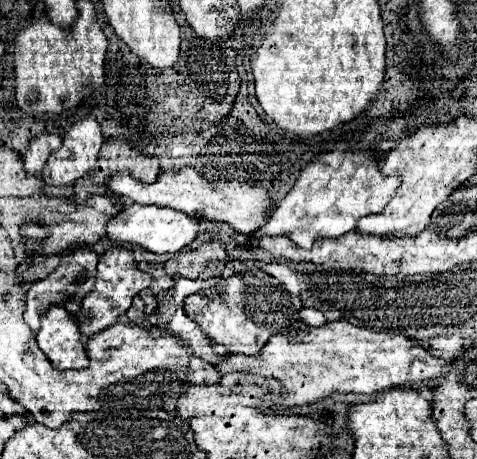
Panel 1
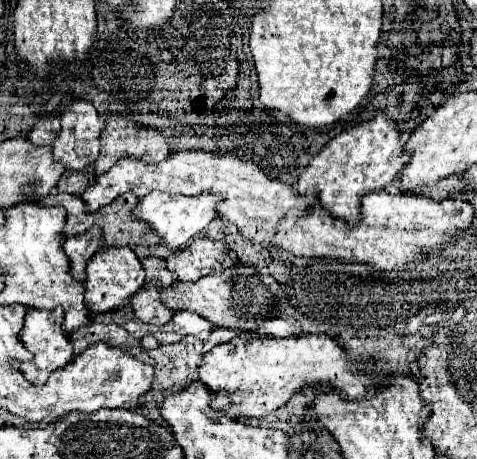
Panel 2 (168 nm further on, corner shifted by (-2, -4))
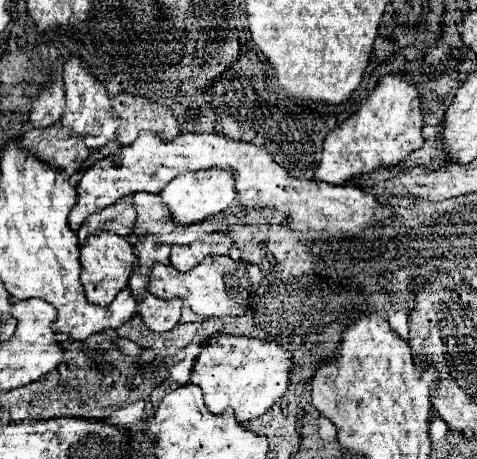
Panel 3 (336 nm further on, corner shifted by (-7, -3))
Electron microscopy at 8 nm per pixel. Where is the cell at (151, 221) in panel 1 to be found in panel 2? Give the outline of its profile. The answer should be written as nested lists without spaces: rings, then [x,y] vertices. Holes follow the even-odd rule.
[[[150,192],[144,198],[140,198],[140,204],[134,210],[134,216],[150,224],[162,236],[162,244],[172,248],[182,248],[194,236],[206,228],[216,218],[216,206],[222,202],[222,194],[218,192],[200,192],[196,196],[182,196],[182,194],[170,194],[170,192]]]

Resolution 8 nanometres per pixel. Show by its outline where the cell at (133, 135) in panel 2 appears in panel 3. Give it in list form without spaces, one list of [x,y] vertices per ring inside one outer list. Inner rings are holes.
[[[119,93],[111,99],[113,111],[119,119],[117,141],[119,145],[131,145],[131,141],[141,131],[151,131],[159,139],[175,139],[181,133],[173,111],[167,105],[147,101],[143,97],[133,97]]]

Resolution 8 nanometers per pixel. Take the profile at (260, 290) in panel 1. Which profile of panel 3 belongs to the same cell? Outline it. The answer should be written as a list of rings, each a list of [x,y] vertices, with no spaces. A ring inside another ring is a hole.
[[[207,257],[205,263],[199,263],[187,273],[179,273],[171,265],[155,263],[149,275],[149,291],[159,299],[185,299],[193,313],[201,317],[243,315],[243,301],[261,285],[259,275],[259,267],[245,261],[233,261],[231,257]]]

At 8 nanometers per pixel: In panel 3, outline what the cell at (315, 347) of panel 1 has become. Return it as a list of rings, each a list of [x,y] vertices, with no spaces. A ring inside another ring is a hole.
[[[211,335],[203,345],[201,355],[195,359],[191,383],[203,389],[205,405],[211,413],[223,413],[231,407],[235,409],[235,419],[245,423],[261,417],[285,395],[291,383],[291,371],[293,351],[285,349],[281,343],[239,335]]]

